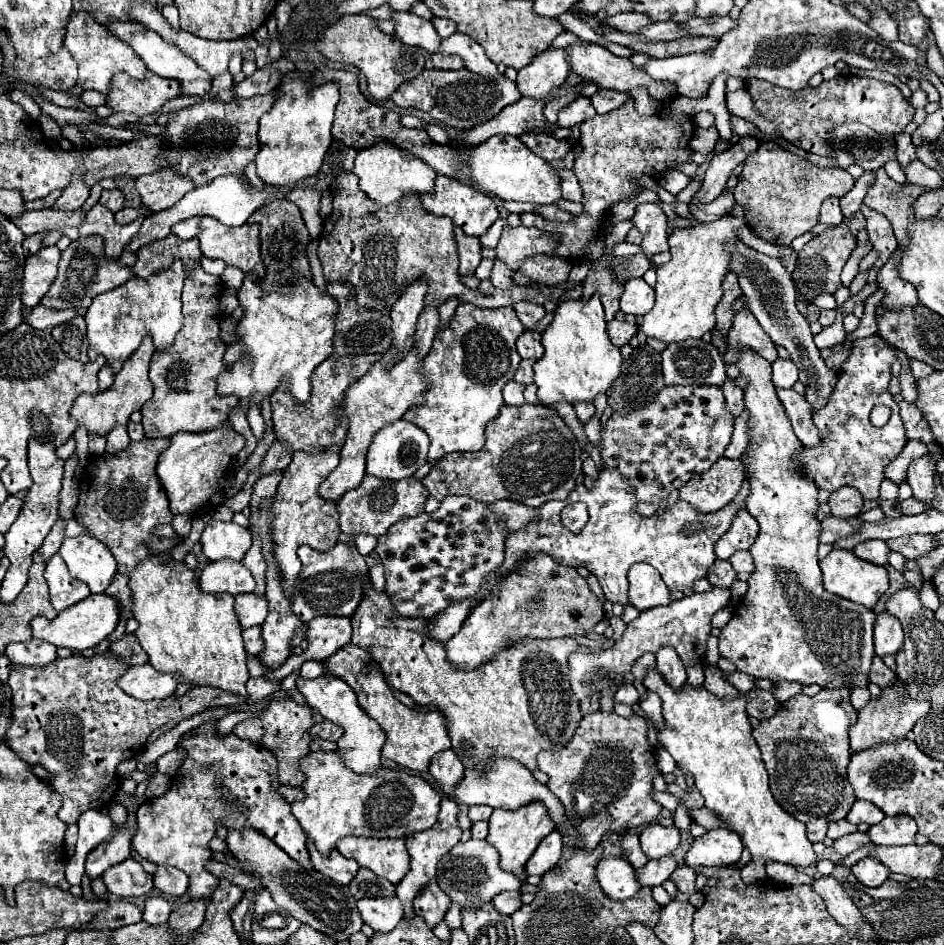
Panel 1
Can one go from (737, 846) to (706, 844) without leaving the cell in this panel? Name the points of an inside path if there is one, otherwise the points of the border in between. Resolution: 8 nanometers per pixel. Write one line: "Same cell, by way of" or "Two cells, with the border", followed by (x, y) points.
Same cell, by way of (719, 849)

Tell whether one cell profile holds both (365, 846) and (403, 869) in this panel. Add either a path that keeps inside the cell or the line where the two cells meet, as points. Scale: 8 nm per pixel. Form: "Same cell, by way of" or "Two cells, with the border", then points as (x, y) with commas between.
Same cell, by way of (371, 855)

